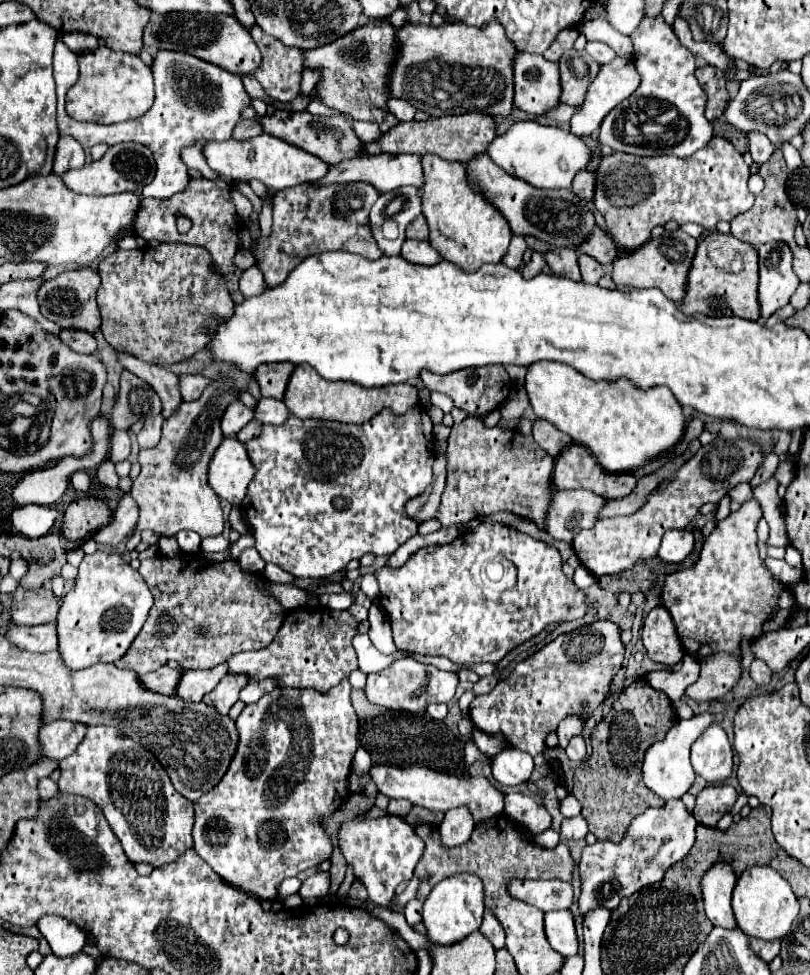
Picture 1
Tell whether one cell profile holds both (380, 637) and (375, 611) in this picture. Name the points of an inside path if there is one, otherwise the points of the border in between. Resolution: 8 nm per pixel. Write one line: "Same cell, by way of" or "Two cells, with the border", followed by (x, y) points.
Same cell, by way of (376, 624)

